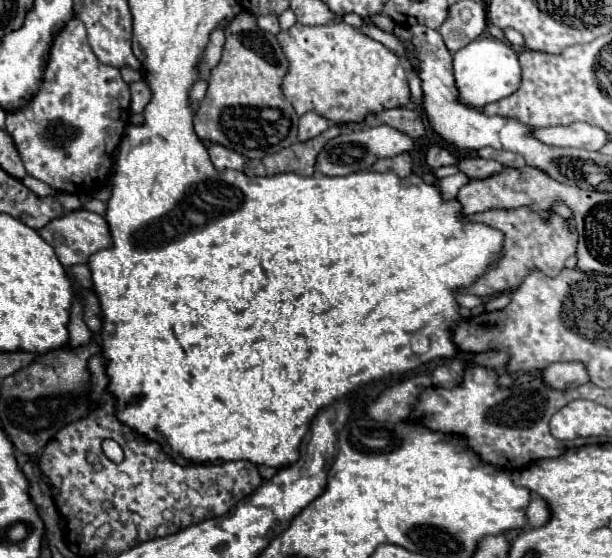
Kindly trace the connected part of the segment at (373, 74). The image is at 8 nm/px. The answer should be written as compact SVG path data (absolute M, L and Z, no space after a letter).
M346 22L324 26L294 24L276 38L290 64L282 82L282 92L298 114L316 112L340 126L364 122L368 114L404 108L410 102L404 62L384 44Z

